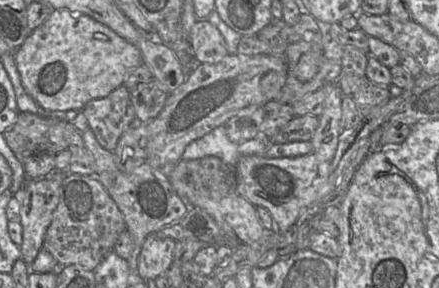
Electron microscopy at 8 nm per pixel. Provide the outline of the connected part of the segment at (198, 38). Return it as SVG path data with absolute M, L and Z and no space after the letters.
M197 19L189 33L195 56L202 64L216 64L228 54L224 37L207 19Z

